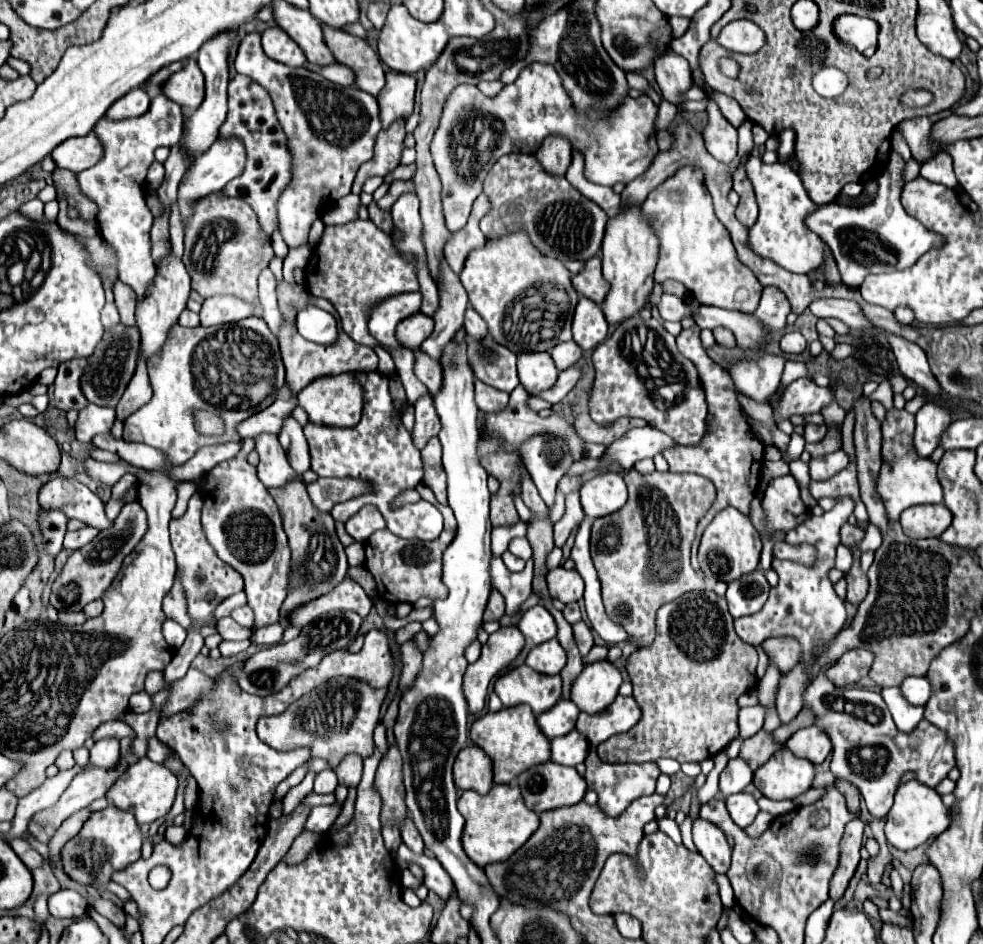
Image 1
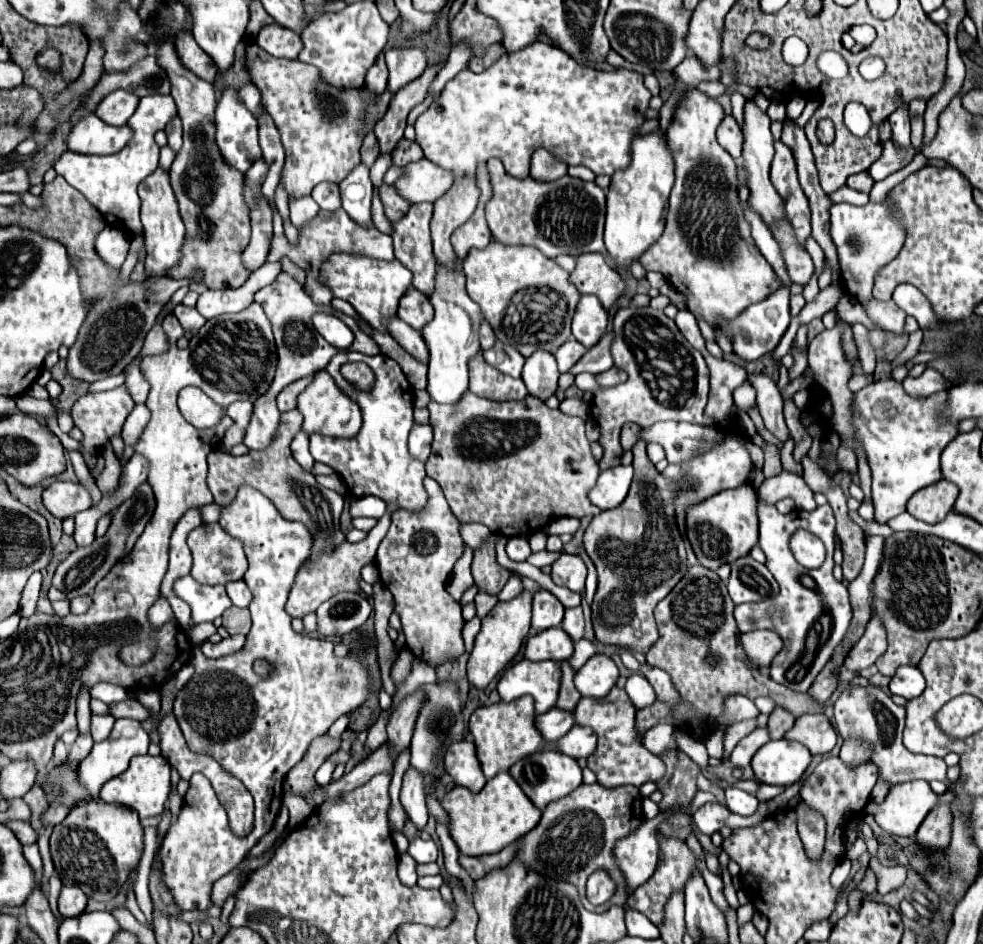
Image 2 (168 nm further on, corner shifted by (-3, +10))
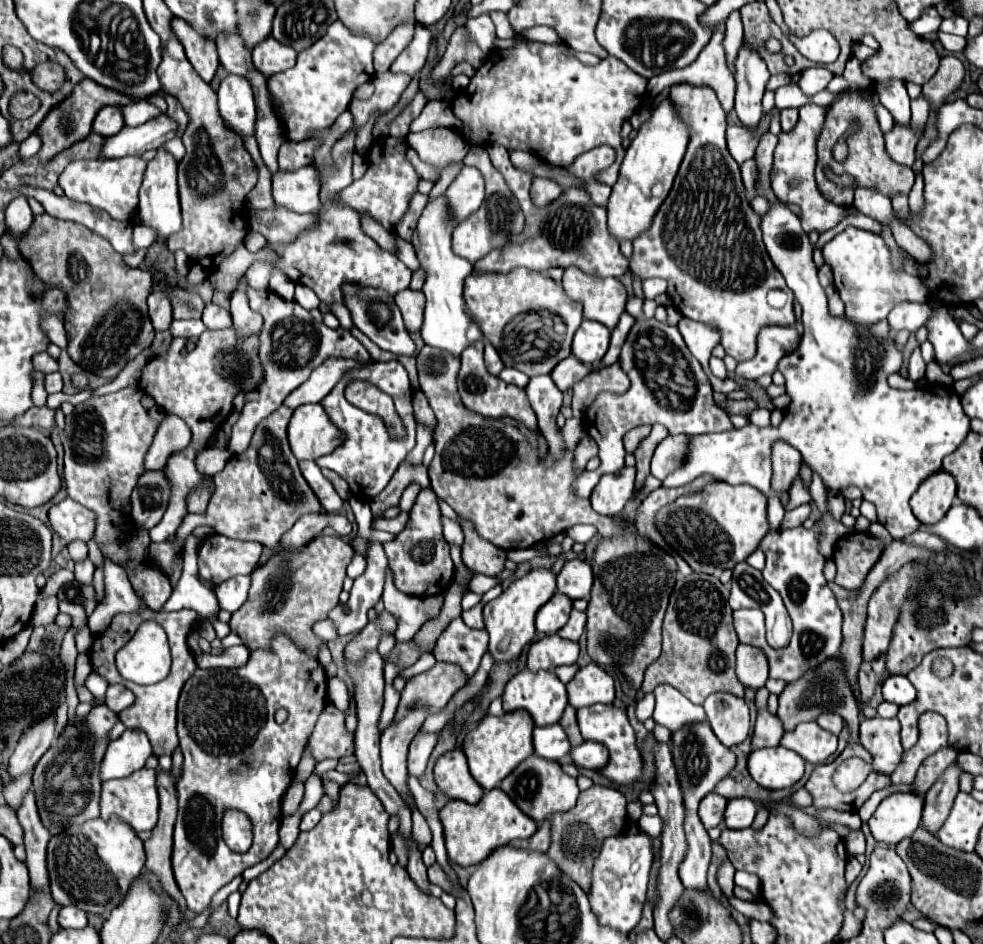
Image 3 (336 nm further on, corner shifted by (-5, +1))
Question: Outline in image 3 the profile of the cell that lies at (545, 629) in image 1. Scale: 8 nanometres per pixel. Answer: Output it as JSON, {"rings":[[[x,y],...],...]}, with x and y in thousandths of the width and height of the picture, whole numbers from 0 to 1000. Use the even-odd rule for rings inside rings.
{"rings":[[[564,629],[545,650],[545,667],[551,672],[566,672],[580,653],[582,636],[574,629]]]}

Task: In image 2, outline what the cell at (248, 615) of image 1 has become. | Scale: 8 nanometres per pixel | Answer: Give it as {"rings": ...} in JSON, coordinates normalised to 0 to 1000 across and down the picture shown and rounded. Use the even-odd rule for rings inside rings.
{"rings":[[[234,615],[230,620],[230,628],[234,632],[234,637],[240,641],[240,643],[252,643],[254,637],[256,637],[256,630],[254,630],[254,624],[252,620],[248,620],[248,615]]]}

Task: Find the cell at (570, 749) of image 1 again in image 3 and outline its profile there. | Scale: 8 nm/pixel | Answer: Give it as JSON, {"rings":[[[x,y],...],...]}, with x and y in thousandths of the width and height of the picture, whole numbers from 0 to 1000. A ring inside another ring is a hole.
{"rings":[[[596,784],[592,786],[590,790],[584,790],[580,794],[580,803],[586,811],[590,814],[600,814],[600,816],[610,816],[614,809],[616,809],[616,803],[619,803],[619,794],[616,790],[608,788],[608,786],[602,786],[602,784]]]}

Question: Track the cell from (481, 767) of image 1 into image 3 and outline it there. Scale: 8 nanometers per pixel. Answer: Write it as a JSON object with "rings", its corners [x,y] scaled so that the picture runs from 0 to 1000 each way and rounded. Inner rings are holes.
{"rings":[[[466,792],[446,803],[442,811],[442,824],[446,835],[456,845],[466,845],[476,852],[484,852],[492,841],[490,833],[486,833],[486,828],[480,824],[476,816],[474,799]]]}

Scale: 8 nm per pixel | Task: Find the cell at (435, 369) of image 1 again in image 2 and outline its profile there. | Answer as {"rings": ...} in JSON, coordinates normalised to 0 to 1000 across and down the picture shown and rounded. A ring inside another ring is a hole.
{"rings":[[[401,336],[399,340],[395,340],[395,353],[417,374],[421,376],[425,382],[435,385],[435,368],[429,359],[429,353],[415,346],[411,340],[407,340],[405,336]]]}

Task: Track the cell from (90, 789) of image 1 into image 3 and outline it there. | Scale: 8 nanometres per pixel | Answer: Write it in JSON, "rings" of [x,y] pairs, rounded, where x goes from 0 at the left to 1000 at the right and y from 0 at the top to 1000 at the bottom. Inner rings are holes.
{"rings":[[[126,773],[126,778],[112,786],[102,807],[102,826],[128,824],[136,816],[142,816],[151,801],[155,801],[153,784],[142,773]]]}

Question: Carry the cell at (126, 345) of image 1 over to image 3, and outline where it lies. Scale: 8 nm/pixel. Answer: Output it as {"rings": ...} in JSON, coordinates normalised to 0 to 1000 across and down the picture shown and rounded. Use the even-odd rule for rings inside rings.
{"rings":[[[45,225],[35,229],[28,246],[14,250],[14,254],[41,297],[65,303],[71,320],[71,337],[65,343],[69,375],[83,392],[116,403],[130,383],[155,364],[157,345],[149,324],[157,301],[155,290],[130,284],[108,252],[79,235],[59,233]]]}

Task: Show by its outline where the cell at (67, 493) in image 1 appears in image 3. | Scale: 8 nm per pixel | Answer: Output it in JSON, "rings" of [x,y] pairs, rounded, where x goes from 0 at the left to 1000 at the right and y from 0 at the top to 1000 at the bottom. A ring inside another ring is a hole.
{"rings":[[[67,528],[55,534],[49,542],[49,549],[55,564],[67,574],[73,574],[73,572],[87,574],[96,566],[96,551],[98,551],[96,542],[75,532],[73,528]]]}

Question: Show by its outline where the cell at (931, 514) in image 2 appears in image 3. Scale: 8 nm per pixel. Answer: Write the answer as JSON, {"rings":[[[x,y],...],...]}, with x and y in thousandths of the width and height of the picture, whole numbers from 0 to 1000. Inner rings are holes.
{"rings":[[[954,500],[952,504],[946,504],[942,506],[942,511],[938,511],[934,523],[930,523],[930,528],[926,530],[926,536],[930,540],[930,547],[938,555],[946,557],[962,547],[970,530],[973,530],[970,506],[966,506],[966,502],[962,500]]]}

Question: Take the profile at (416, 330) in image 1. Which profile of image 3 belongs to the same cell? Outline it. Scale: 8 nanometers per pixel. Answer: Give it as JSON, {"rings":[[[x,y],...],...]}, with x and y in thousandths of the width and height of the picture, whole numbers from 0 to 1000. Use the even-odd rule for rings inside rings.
{"rings":[[[409,307],[401,314],[409,335],[411,335],[411,343],[415,352],[427,352],[429,341],[431,341],[431,322],[433,316],[429,309],[421,309],[421,307]]]}

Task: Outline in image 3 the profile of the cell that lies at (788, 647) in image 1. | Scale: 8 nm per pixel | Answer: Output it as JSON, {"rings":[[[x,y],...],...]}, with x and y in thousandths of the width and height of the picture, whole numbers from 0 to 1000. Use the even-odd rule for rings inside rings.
{"rings":[[[753,682],[749,689],[749,716],[759,729],[775,729],[781,720],[779,693],[769,684]]]}

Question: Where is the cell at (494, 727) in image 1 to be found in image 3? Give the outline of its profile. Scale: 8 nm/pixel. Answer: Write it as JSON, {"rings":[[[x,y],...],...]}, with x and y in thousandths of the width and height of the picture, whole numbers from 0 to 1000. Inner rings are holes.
{"rings":[[[523,752],[515,754],[511,758],[501,758],[494,756],[482,773],[478,773],[472,782],[472,799],[478,809],[478,820],[482,826],[486,826],[492,837],[505,835],[523,811],[533,807],[537,801],[543,799],[541,790],[541,773],[543,773],[543,763],[535,752]]]}

